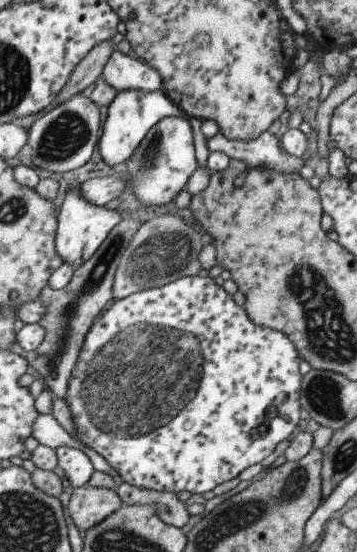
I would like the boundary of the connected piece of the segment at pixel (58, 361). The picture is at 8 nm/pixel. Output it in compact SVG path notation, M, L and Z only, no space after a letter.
M134 217L124 218L115 224L111 232L105 236L105 240L99 244L99 248L93 252L93 256L79 268L74 268L70 280L63 288L53 290L44 286L39 292L41 294L39 299L45 306L45 314L41 316L37 324L45 330L45 336L43 336L43 342L35 350L25 354L25 360L37 374L42 375L44 387L51 390L57 398L63 398L63 401L67 392L67 382L69 382L71 370L81 350L83 338L87 330L91 328L91 324L97 320L105 303L111 299L111 284L117 264L125 248L131 242L131 236L140 226L139 222L133 219Z

